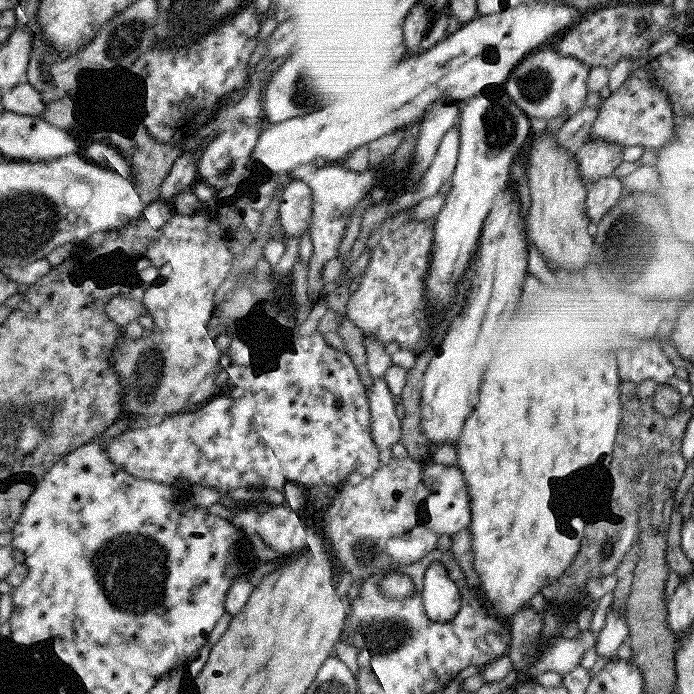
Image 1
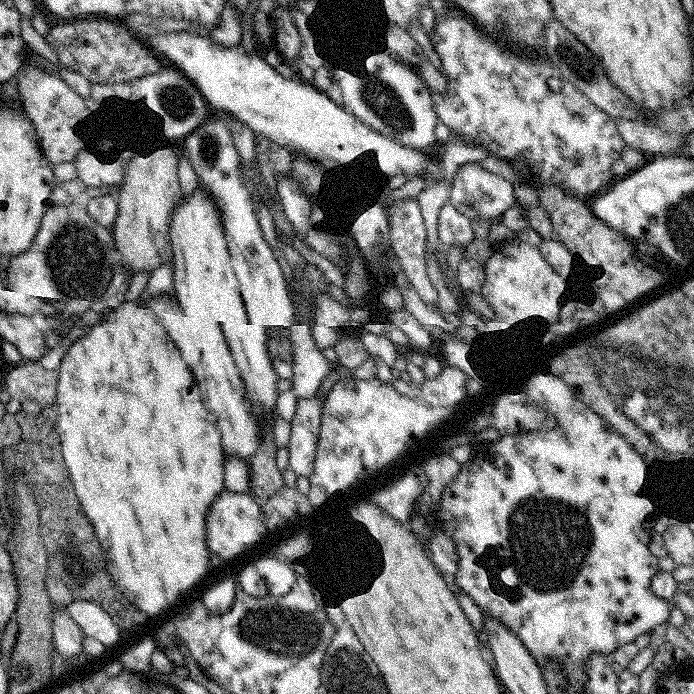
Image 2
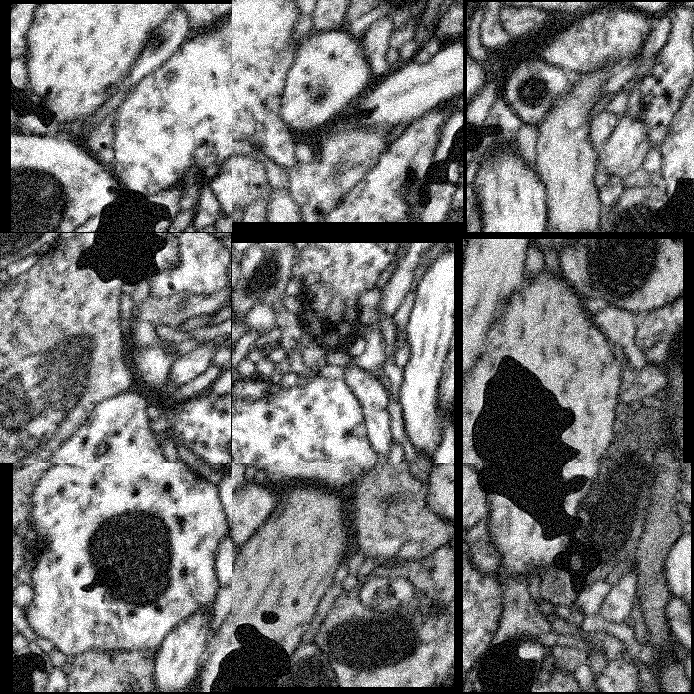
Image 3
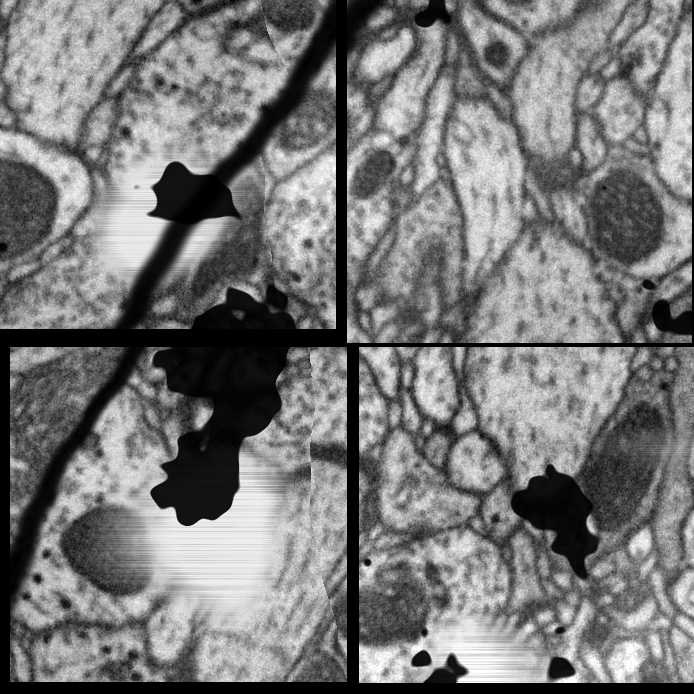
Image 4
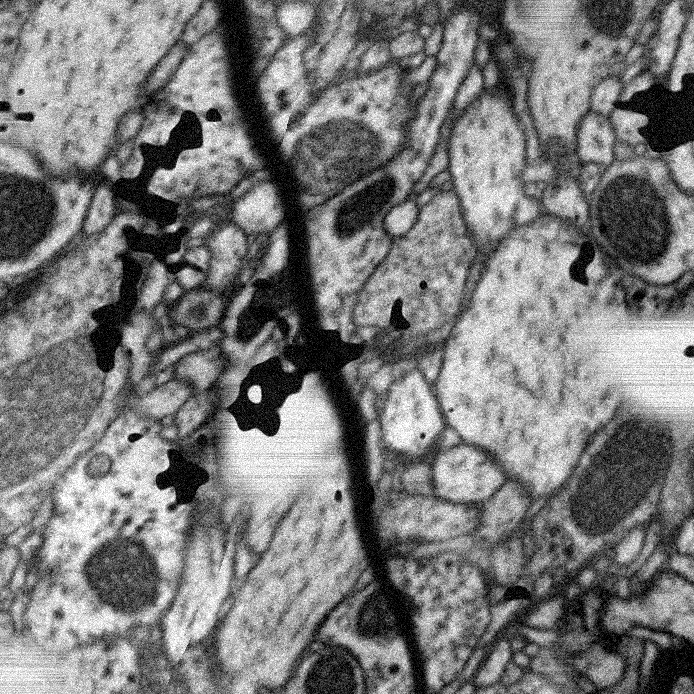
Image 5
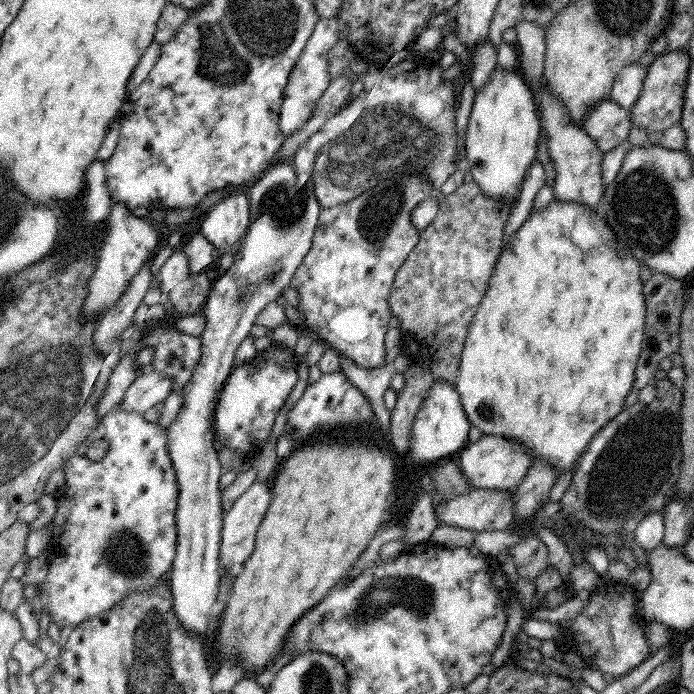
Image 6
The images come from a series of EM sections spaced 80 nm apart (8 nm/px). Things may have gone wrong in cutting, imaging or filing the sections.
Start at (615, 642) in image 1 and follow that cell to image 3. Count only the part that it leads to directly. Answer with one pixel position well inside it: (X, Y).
(616, 609)

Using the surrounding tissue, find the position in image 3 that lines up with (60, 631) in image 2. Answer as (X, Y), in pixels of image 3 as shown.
(626, 612)

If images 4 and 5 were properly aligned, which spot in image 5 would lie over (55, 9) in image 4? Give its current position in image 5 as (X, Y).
(71, 20)

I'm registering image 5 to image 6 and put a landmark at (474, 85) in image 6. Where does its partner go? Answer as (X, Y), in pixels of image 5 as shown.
(458, 88)

